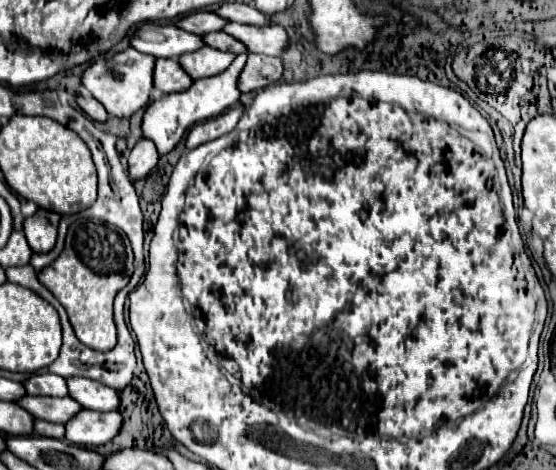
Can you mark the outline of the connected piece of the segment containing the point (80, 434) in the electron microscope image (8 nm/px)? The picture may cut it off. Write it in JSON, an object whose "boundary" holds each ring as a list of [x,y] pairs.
{"boundary":[[[81,408],[65,424],[65,440],[79,446],[99,446],[119,434],[123,418],[119,412],[89,412]]]}

